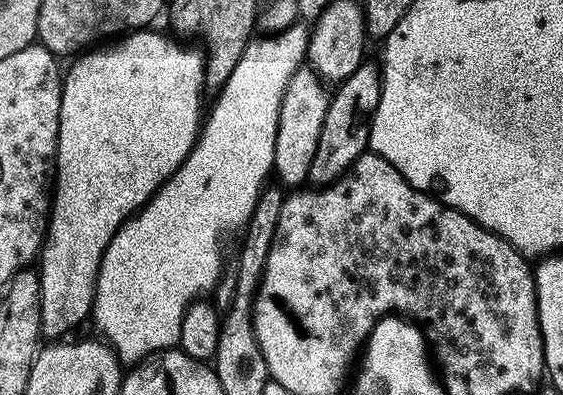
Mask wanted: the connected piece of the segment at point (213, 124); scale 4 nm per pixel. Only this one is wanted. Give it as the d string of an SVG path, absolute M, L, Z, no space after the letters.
M302 24L290 26L280 34L271 34L269 36L255 37L244 48L232 76L222 85L222 89L217 91L216 98L218 103L214 106L214 111L207 113L204 118L204 129L199 133L198 141L195 142L182 163L180 169L175 172L174 177L170 178L150 197L150 201L137 211L133 216L127 218L125 224L112 236L108 248L102 257L102 263L98 269L98 283L94 289L94 308L92 311L92 322L98 325L98 330L103 339L108 343L111 350L118 355L119 362L123 364L137 364L149 354L156 354L159 350L169 350L177 343L180 336L180 324L184 320L184 312L205 292L213 291L218 279L222 277L224 261L222 262L222 237L225 234L234 234L245 231L246 225L250 222L252 212L256 208L258 195L262 193L267 185L268 179L274 169L274 149L276 148L276 132L278 131L278 121L280 120L280 104L284 100L284 92L290 83L290 77L300 69L304 59L308 54L308 30L302 27Z

